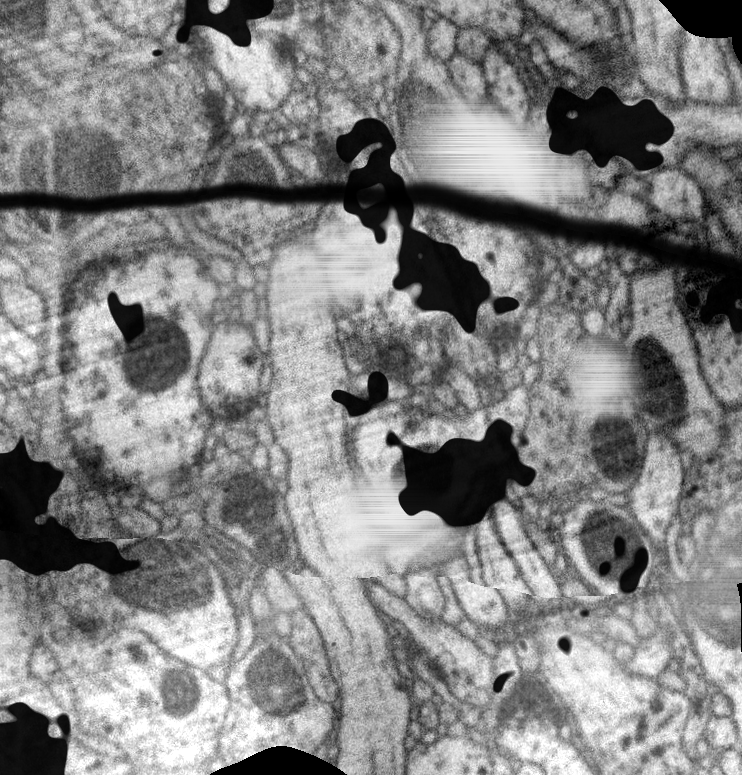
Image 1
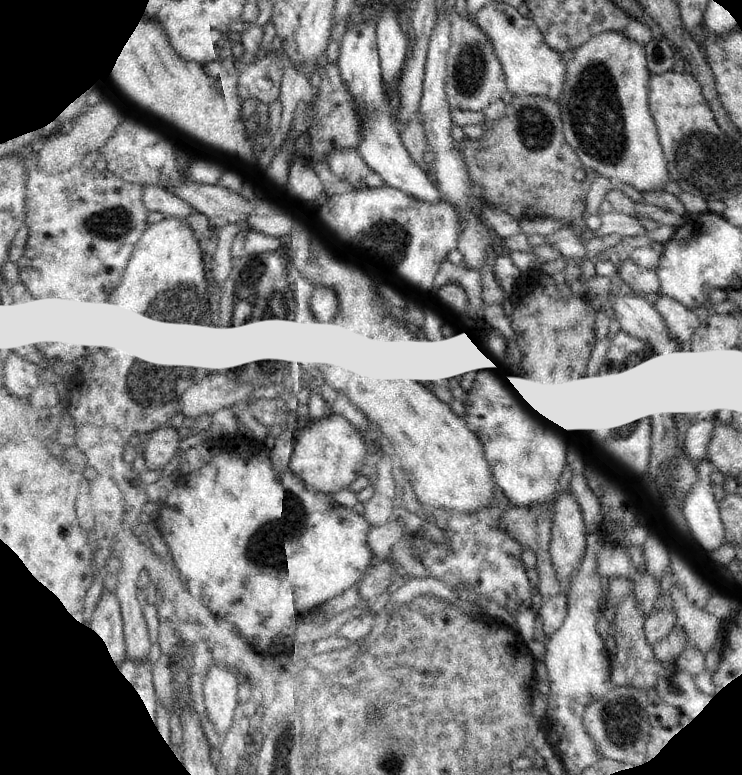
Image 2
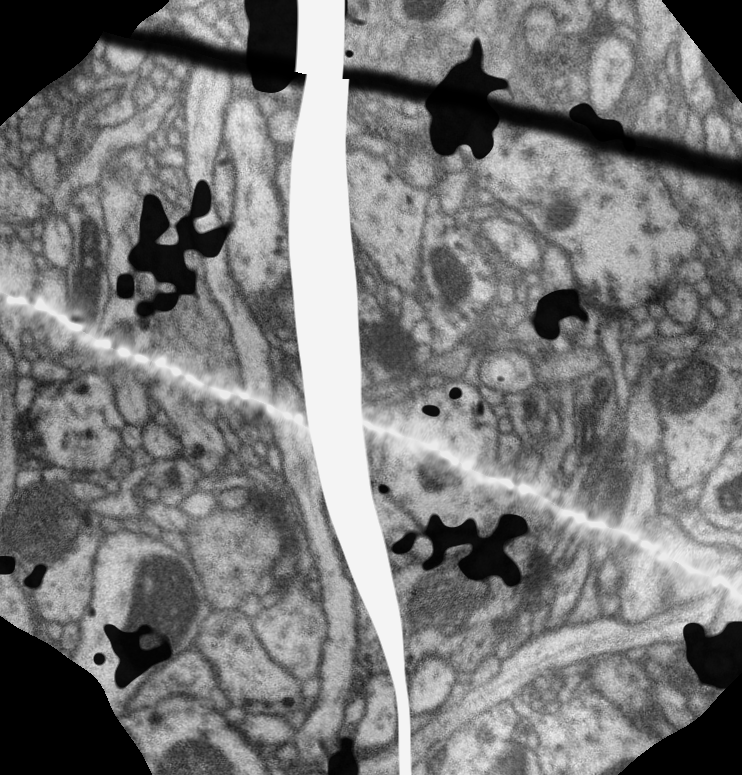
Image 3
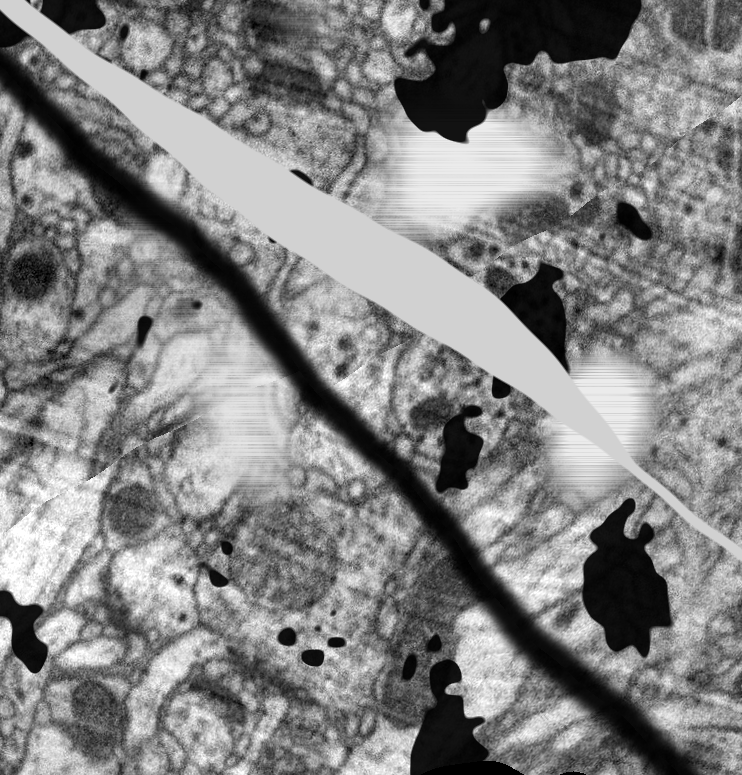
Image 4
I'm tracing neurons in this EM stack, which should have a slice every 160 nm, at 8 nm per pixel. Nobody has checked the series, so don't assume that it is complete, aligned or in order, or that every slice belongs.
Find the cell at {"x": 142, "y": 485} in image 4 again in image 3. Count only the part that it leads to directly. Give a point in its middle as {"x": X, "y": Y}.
{"x": 187, "y": 674}

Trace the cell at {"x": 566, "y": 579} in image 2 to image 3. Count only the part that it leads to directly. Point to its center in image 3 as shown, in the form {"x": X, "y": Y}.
{"x": 224, "y": 182}

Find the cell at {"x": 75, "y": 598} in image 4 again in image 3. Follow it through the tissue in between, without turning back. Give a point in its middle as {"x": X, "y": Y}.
{"x": 267, "y": 731}

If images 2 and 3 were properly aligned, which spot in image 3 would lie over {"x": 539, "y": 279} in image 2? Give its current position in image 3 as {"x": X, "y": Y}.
{"x": 246, "y": 427}

